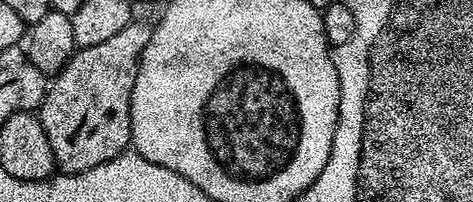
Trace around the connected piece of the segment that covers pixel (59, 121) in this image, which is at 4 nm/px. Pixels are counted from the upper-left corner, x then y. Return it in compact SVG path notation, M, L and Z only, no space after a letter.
M133 22L118 34L98 46L86 46L72 53L68 64L62 71L55 73L56 80L47 85L44 100L38 109L42 130L50 140L50 150L56 159L57 169L61 173L71 174L85 172L118 154L129 147L130 134L130 94L134 86L136 71L140 65L140 55L146 42L152 37L149 25Z

